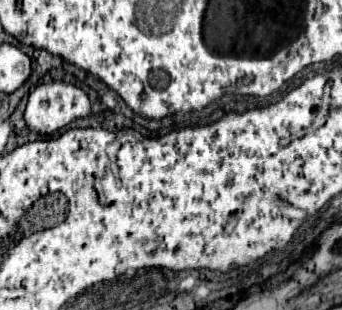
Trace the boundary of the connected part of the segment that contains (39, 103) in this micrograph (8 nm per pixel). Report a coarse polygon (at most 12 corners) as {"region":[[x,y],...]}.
{"region":[[52,80],[30,92],[24,120],[54,134],[92,114],[82,88]]}

